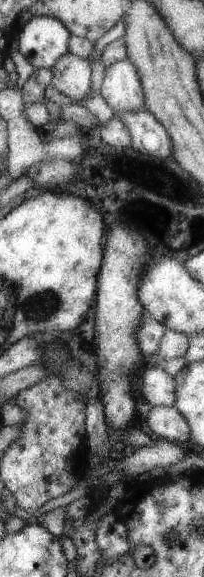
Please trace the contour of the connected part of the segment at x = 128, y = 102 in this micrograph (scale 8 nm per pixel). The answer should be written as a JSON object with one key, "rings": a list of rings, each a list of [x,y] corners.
{"rings":[[[128,56],[106,69],[101,95],[117,114],[129,110],[147,110],[140,74]]]}

